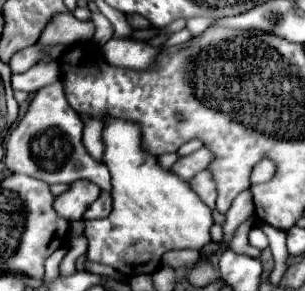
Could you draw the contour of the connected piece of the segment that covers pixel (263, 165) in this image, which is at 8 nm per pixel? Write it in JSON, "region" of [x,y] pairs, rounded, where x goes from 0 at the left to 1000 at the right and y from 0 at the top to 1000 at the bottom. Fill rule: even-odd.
{"region":[[[862,546],[846,557],[830,577],[830,598],[823,598],[823,639],[830,632],[856,632],[856,625],[875,625],[905,591],[902,564],[882,546]]]}

